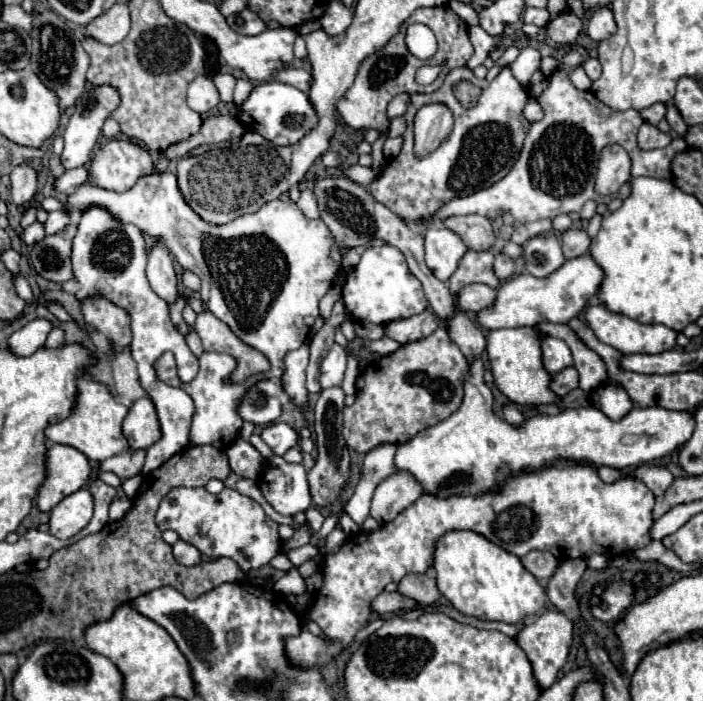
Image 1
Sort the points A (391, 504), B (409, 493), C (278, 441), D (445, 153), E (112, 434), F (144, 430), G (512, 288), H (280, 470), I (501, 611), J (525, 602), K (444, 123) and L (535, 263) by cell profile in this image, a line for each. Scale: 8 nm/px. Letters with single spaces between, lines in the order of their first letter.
A B
C
D
E
F
G
H
I J
K
L

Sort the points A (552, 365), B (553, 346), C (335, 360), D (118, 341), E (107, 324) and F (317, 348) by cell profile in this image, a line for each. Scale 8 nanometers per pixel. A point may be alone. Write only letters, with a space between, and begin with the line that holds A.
A B
C
D E
F

